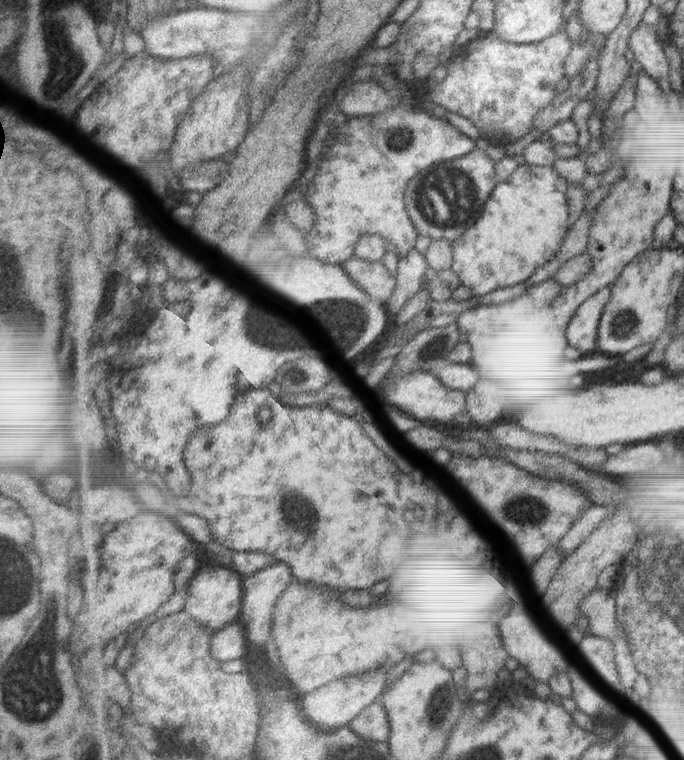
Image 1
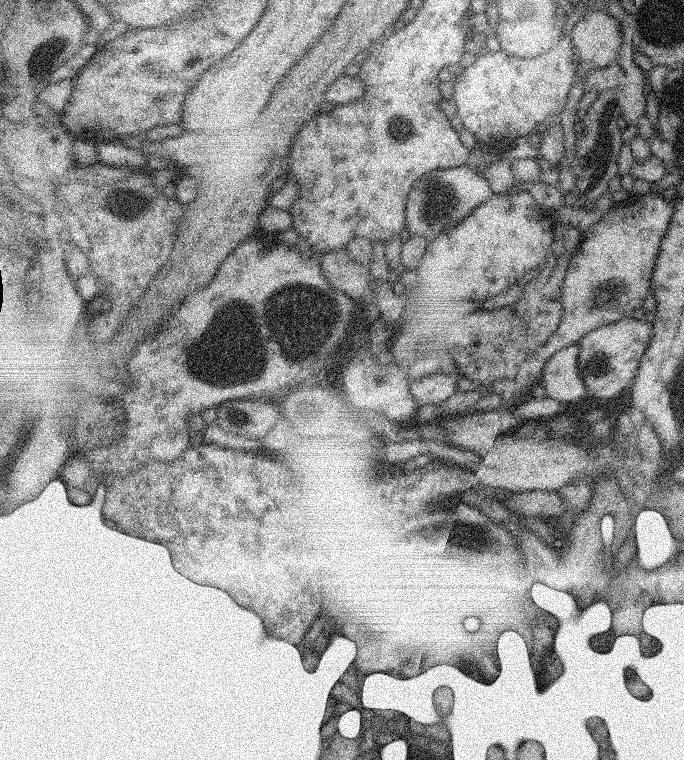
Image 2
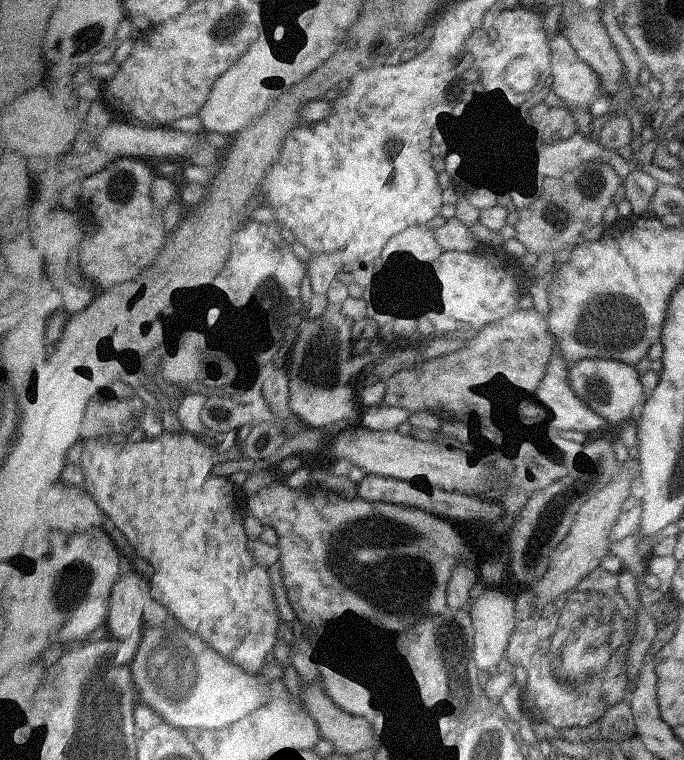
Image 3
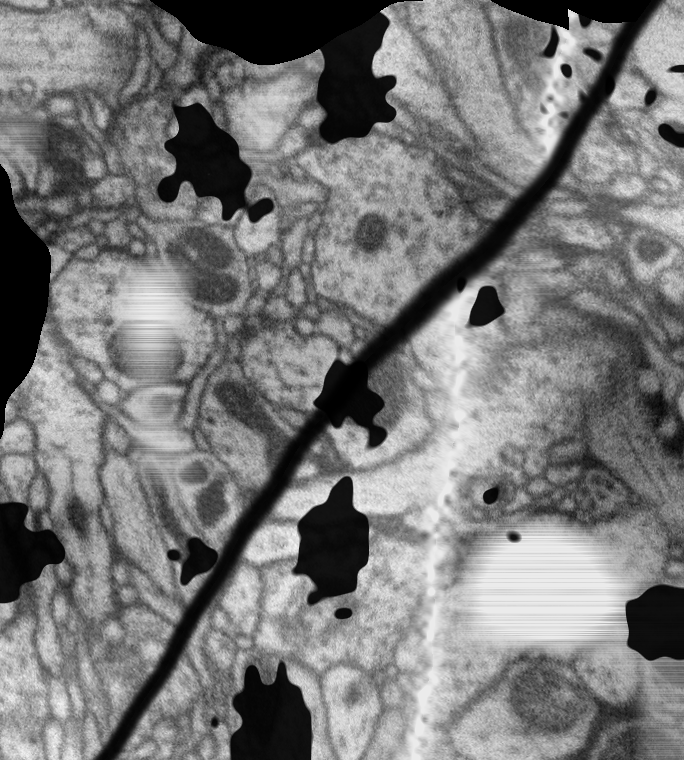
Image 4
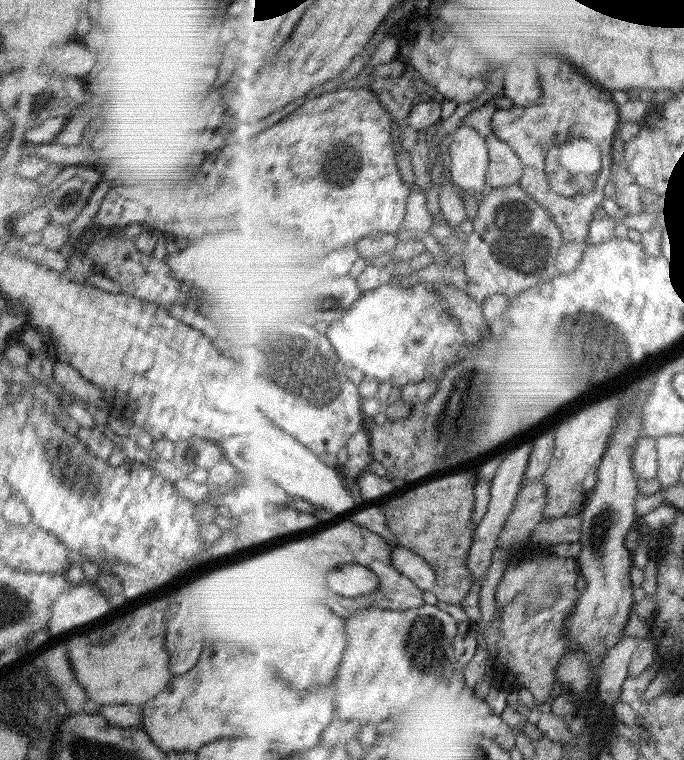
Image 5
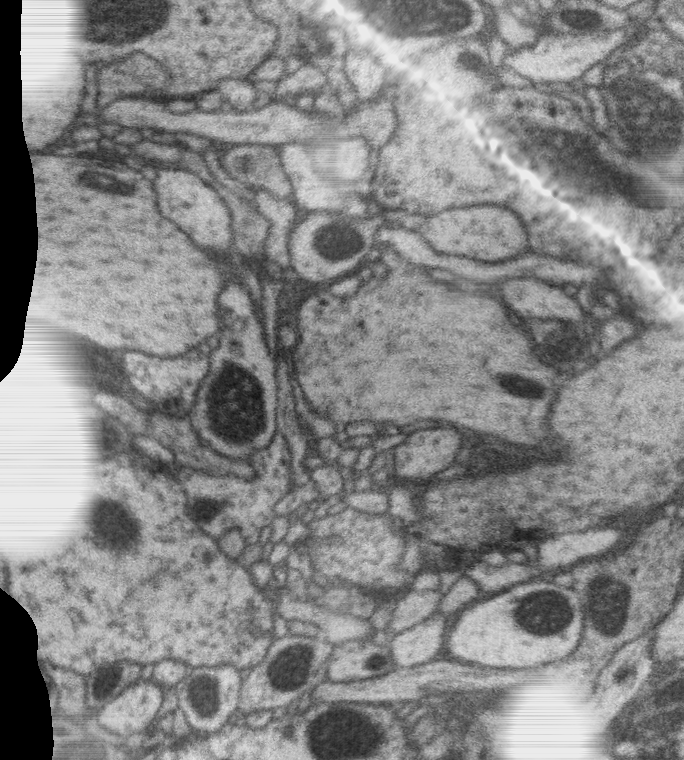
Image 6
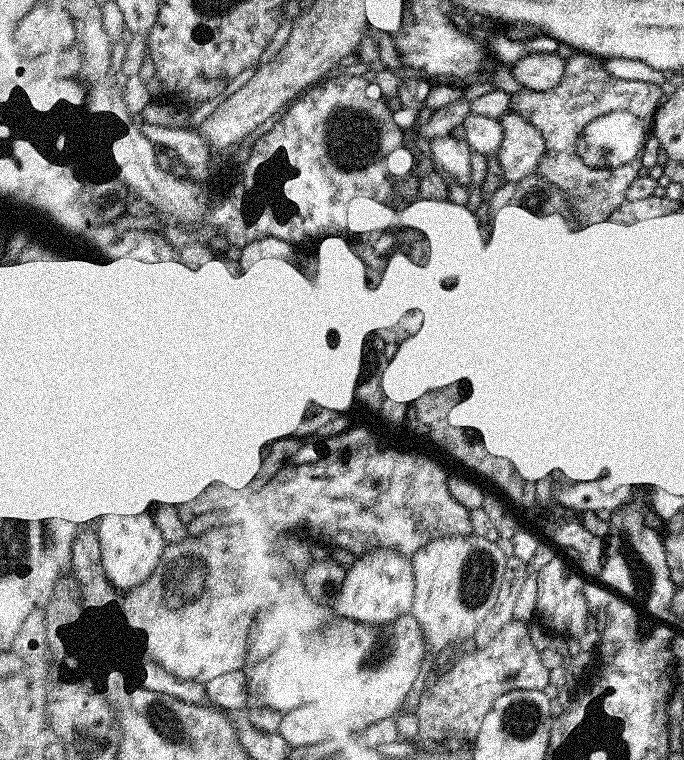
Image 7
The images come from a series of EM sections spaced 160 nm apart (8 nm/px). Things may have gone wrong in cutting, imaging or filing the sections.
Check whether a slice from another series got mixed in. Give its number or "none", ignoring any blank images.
6

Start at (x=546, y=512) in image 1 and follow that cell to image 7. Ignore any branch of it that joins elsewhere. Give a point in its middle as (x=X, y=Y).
(x=351, y=497)

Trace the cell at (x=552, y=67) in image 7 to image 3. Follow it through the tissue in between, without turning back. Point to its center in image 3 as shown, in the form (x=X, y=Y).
(x=575, y=84)

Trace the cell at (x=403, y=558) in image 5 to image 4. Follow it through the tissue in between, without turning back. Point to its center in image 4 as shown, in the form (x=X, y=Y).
(x=242, y=606)

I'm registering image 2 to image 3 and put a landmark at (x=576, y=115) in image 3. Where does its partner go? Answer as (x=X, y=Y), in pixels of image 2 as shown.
(x=589, y=62)

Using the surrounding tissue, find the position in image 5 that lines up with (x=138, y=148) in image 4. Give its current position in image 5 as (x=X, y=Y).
(x=589, y=128)

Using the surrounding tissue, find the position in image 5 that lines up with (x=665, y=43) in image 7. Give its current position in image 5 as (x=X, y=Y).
(x=620, y=61)

